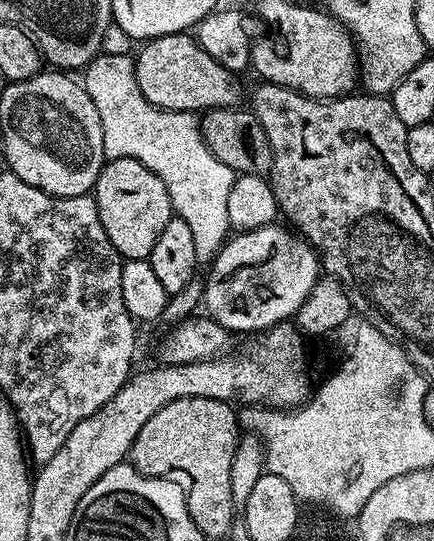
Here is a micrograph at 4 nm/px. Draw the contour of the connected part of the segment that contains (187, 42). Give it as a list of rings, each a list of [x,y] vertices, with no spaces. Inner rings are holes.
[[[182,33],[179,35],[160,35],[157,39],[148,40],[141,52],[136,52],[135,77],[139,81],[139,89],[151,105],[162,107],[164,111],[192,111],[204,113],[212,107],[231,107],[238,102],[237,83],[234,76],[211,53],[207,53],[199,46],[192,34]]]

